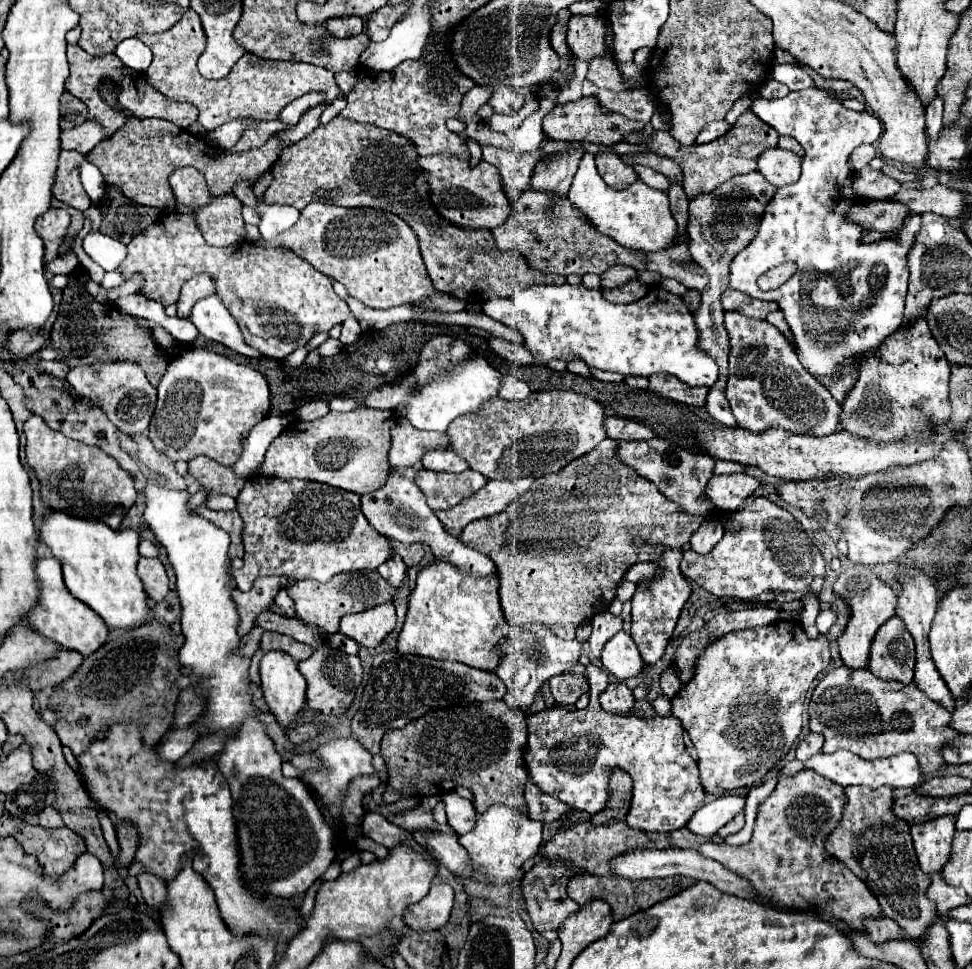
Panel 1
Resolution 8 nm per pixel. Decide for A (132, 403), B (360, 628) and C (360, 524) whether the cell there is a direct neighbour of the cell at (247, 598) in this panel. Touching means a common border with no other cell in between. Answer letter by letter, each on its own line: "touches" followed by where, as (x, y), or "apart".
A: apart
B: apart
C: touches (263, 575)

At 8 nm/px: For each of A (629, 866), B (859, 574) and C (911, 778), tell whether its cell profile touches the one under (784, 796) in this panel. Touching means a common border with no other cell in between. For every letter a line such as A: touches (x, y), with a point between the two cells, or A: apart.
A: touches (729, 871)
B: apart
C: touches (817, 773)

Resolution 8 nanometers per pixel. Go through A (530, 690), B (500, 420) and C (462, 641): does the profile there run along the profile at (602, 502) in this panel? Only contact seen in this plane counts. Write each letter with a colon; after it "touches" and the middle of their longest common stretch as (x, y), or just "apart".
A: touches (550, 628)
B: touches (583, 454)
C: touches (500, 605)

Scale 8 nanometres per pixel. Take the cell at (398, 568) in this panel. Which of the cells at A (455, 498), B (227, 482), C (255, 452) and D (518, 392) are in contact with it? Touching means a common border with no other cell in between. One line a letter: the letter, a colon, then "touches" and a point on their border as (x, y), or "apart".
A: apart
B: apart
C: apart
D: apart

